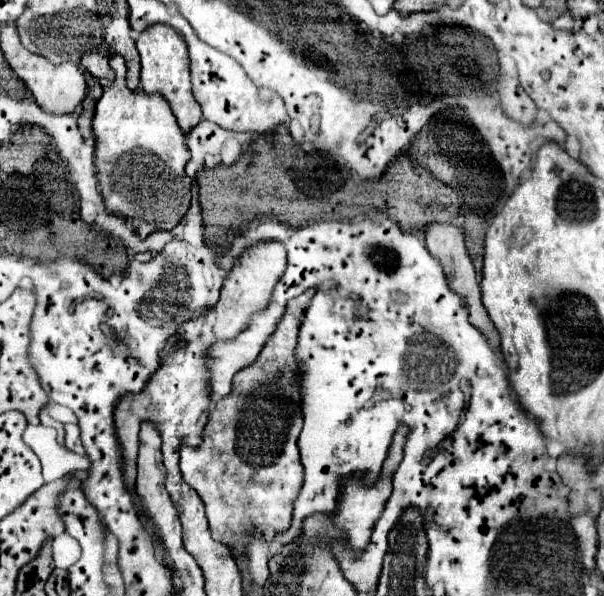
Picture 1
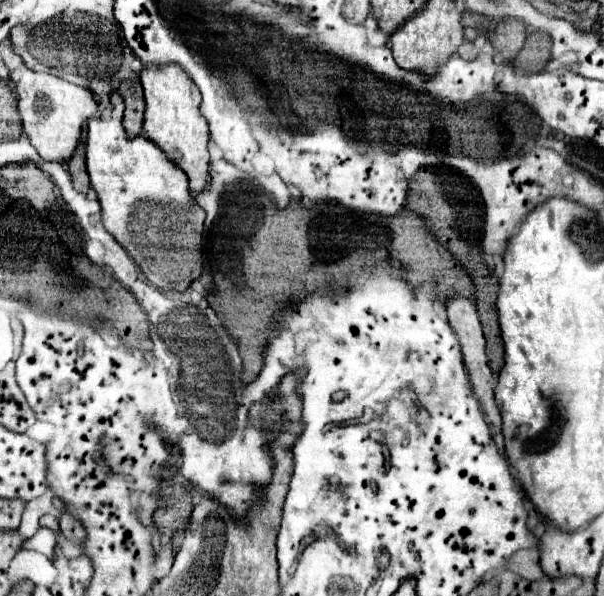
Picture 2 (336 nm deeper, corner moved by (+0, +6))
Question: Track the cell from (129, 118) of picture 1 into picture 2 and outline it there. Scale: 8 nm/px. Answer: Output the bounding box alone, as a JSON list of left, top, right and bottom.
[87,92,205,292]

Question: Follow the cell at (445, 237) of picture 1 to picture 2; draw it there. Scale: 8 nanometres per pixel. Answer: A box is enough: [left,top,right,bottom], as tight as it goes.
[447,298,501,434]

